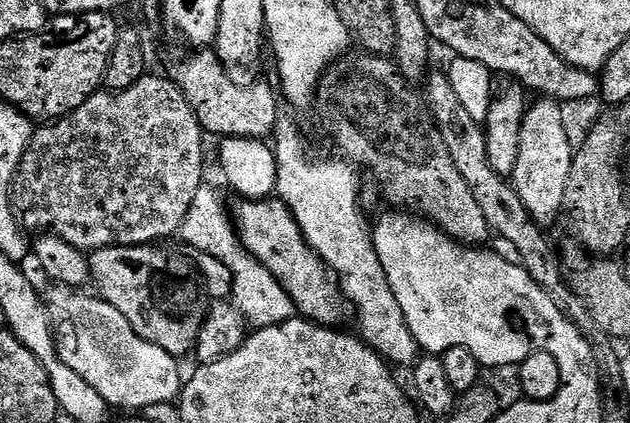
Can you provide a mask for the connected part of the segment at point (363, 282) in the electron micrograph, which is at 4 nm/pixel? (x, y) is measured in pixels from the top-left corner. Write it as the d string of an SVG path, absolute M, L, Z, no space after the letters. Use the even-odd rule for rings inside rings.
M287 101L277 104L273 133L277 196L295 215L308 245L336 276L347 302L355 306L359 336L389 364L411 368L419 358L420 348L409 331L394 291L390 289L371 234L367 226L364 227L360 213L360 182L354 173L355 168L342 159L320 161L310 157L308 145L295 119L296 113L297 108Z

